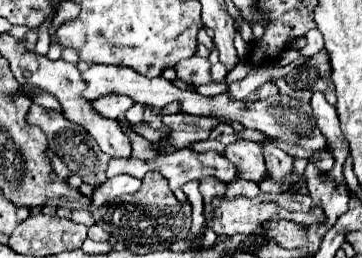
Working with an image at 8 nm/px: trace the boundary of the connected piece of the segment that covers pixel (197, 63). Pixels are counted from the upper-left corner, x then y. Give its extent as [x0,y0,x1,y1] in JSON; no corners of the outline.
[174,58,210,84]

